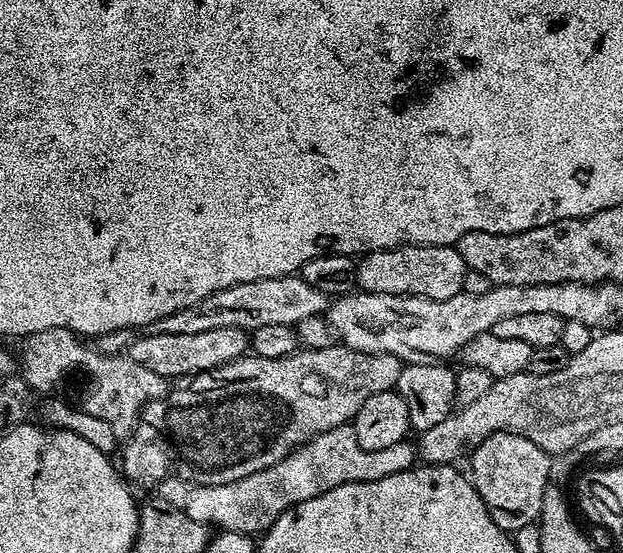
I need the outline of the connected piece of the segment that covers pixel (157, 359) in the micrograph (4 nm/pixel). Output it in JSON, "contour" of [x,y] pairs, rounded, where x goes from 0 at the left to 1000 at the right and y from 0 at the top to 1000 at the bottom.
{"contour":[[[384,593],[340,595],[326,602],[226,602],[207,622],[204,640],[223,653],[230,667],[242,667],[242,675],[255,675],[266,687],[278,689],[283,678],[302,682],[321,671],[340,673],[361,656],[377,653],[395,640],[401,620],[401,608]]]}

